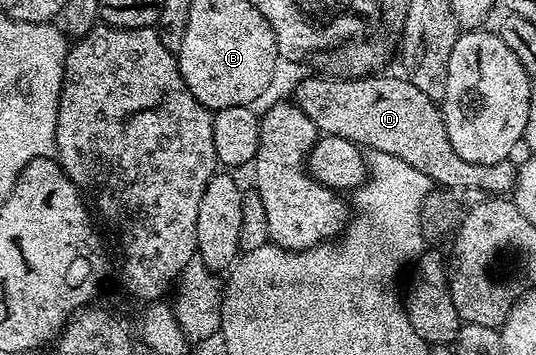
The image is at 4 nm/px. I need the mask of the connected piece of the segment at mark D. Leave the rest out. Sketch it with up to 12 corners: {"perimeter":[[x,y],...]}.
{"perimeter":[[408,77],[305,78],[321,134],[399,156],[441,188],[509,196],[518,167],[469,163]]}

